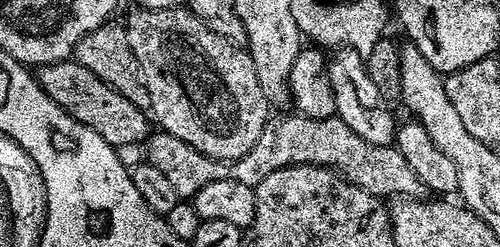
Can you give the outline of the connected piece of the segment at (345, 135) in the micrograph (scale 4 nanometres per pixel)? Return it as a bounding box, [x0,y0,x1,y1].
[146,114,426,198]

